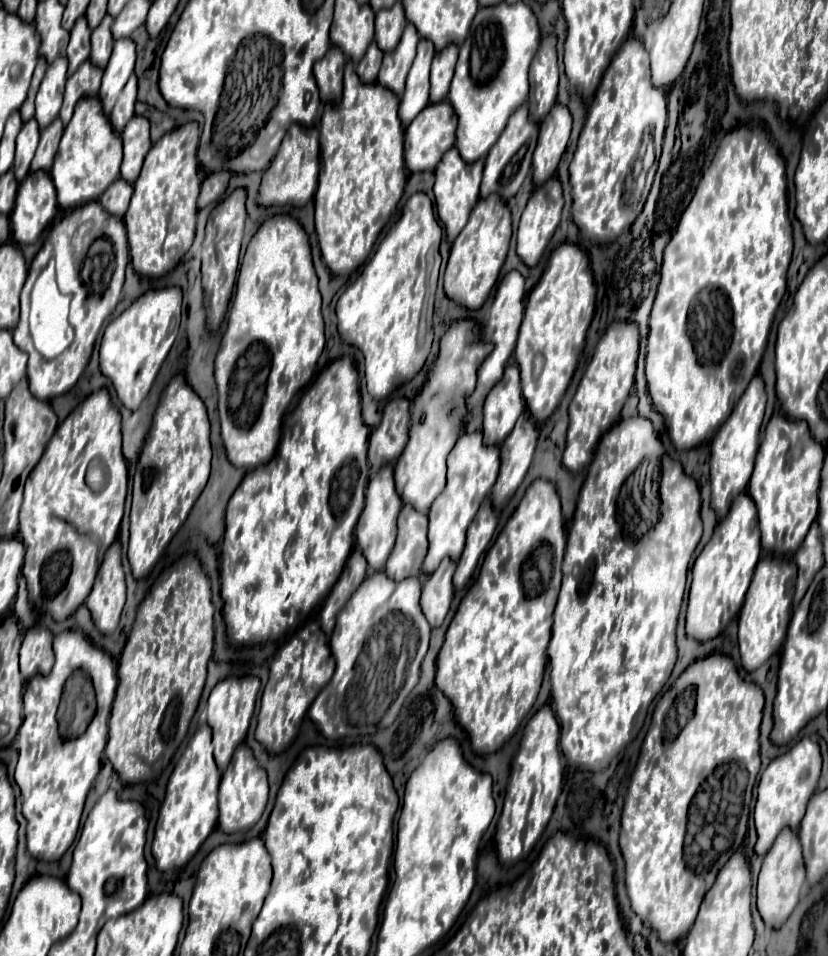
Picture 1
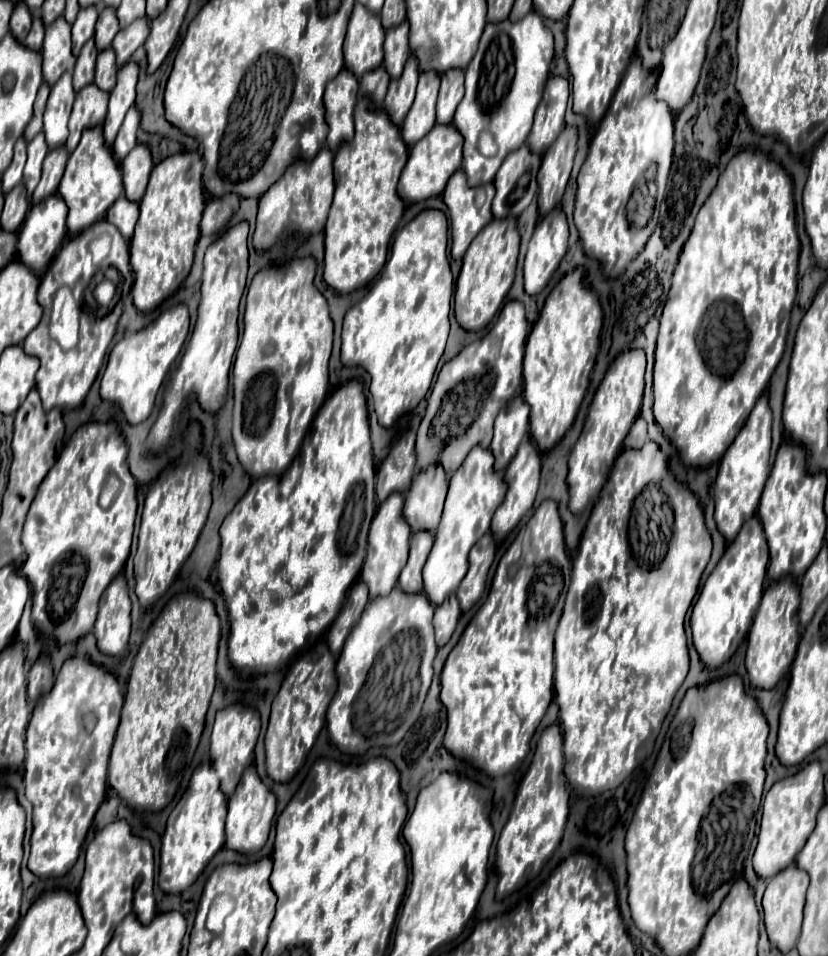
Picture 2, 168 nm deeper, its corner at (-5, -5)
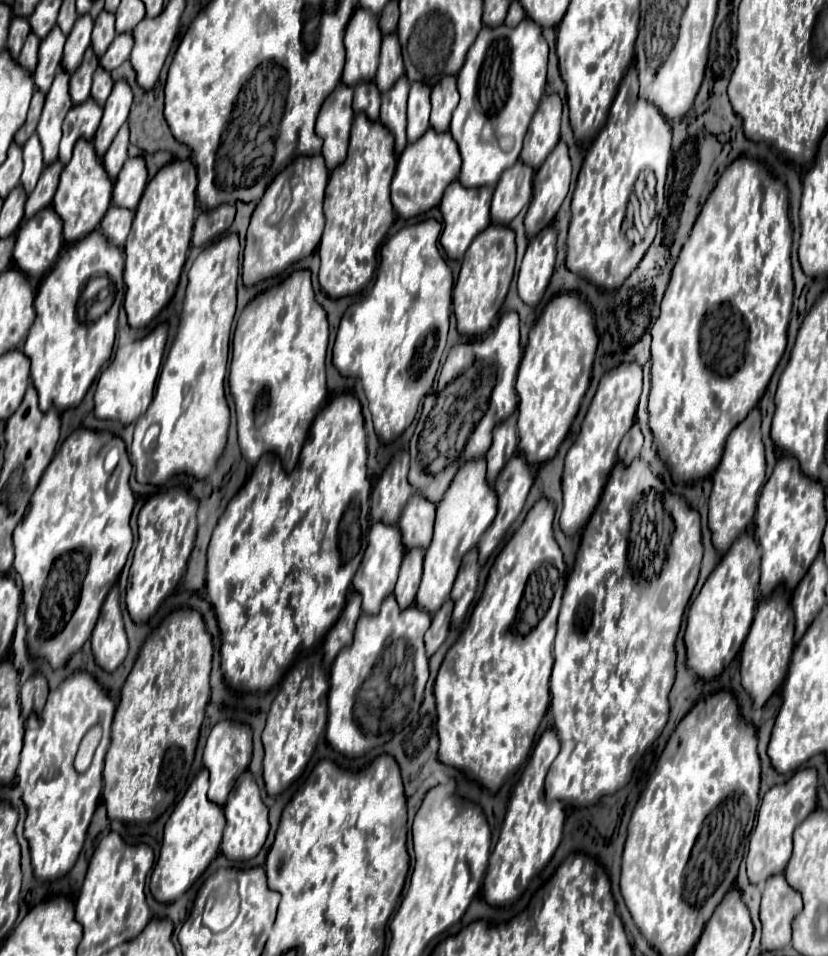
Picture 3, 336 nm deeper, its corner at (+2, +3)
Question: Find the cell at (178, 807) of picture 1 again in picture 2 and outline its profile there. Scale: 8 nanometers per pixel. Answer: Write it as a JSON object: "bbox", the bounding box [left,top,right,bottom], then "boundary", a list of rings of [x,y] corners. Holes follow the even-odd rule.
{"bbox":[159,763,227,893],"boundary":[[[203,763],[195,769],[189,787],[169,815],[167,829],[161,847],[161,867],[159,867],[159,887],[165,893],[183,893],[195,879],[203,873],[211,857],[225,845],[225,817],[227,817],[227,797],[219,789],[217,773],[211,763]]]}

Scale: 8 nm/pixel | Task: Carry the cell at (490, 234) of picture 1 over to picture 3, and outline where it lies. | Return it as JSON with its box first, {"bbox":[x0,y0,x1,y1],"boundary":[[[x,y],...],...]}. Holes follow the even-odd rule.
{"bbox":[452,223,516,335],"boundary":[[[492,223],[474,237],[462,259],[460,275],[452,291],[452,309],[458,321],[458,331],[462,335],[480,335],[490,329],[508,293],[514,275],[514,261],[516,261],[516,245],[514,245],[514,231],[510,227]]]}

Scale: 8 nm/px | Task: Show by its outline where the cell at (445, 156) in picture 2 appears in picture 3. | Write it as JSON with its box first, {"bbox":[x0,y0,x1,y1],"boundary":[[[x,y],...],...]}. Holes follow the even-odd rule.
{"bbox":[392,127,462,219],"boundary":[[[430,127],[416,143],[406,145],[402,155],[398,157],[398,169],[392,179],[392,205],[396,213],[404,219],[410,219],[428,211],[430,207],[436,207],[442,199],[446,185],[458,177],[460,163],[462,161],[458,145],[448,131],[438,133]]]}

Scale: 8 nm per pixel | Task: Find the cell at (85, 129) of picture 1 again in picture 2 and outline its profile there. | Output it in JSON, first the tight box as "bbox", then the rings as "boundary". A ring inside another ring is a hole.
{"bbox":[57,127,123,235],"boundary":[[[101,127],[85,129],[77,149],[71,153],[71,157],[67,161],[67,169],[59,183],[59,191],[57,191],[69,207],[69,215],[67,215],[69,233],[79,235],[93,223],[101,221],[105,217],[107,209],[123,195],[121,183],[123,183],[121,169],[119,169],[117,161],[113,159],[111,149],[105,147],[103,129]]]}

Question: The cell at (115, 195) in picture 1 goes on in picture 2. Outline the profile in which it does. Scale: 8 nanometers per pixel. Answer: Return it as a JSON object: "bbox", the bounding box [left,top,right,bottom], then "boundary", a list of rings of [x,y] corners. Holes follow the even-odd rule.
{"bbox":[105,197,139,241],"boundary":[[[121,197],[117,199],[117,203],[113,203],[113,207],[107,211],[107,217],[105,217],[109,223],[113,223],[121,235],[129,241],[133,237],[133,229],[135,229],[135,223],[139,219],[139,205],[137,203],[129,203],[129,199]]]}

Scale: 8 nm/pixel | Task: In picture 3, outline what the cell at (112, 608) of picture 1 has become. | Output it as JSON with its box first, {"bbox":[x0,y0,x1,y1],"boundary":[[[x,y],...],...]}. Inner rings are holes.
{"bbox":[92,585,128,671],"boundary":[[[114,585],[104,599],[100,617],[92,631],[92,651],[96,663],[106,671],[114,671],[124,661],[128,651],[118,597],[118,587]]]}

